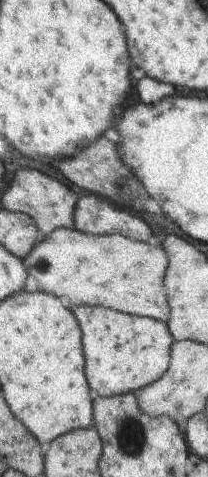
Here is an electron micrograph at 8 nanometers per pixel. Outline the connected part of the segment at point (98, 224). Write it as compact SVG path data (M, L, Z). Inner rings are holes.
M83 195L74 207L74 229L90 235L121 235L147 242L152 235L144 219L101 196Z

